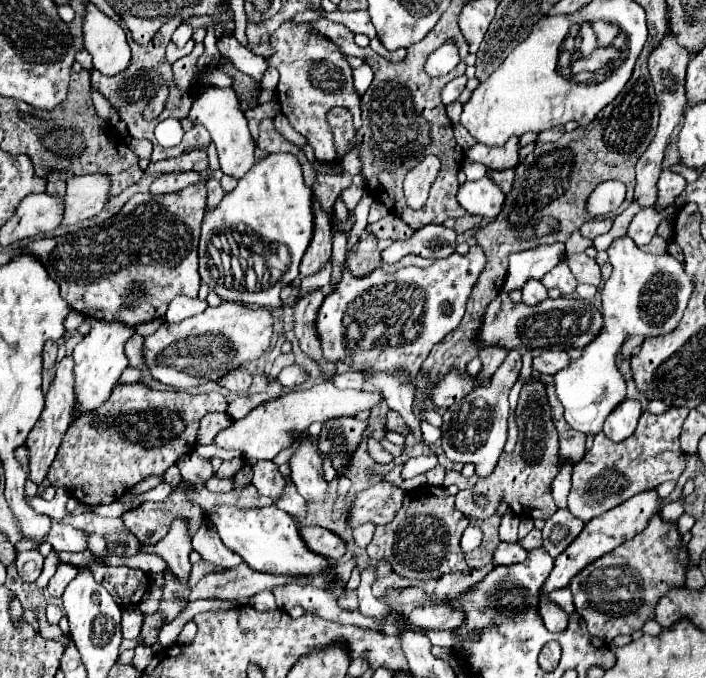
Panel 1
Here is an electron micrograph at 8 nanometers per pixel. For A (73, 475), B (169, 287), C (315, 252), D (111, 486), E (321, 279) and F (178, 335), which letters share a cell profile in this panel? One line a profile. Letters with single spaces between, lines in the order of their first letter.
A D
B
C
E
F

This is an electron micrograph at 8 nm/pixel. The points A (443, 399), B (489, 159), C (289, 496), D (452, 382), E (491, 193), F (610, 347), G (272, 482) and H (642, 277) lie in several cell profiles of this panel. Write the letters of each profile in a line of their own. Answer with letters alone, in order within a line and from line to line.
A D
B
C
E
F H
G

